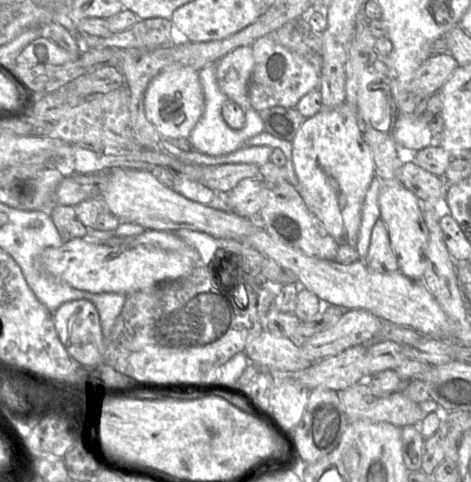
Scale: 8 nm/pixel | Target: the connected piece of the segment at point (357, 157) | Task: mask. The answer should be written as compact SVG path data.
M344 102L303 121L292 142L298 193L306 207L338 245L357 245L361 211L375 177L372 152L356 119L356 108Z

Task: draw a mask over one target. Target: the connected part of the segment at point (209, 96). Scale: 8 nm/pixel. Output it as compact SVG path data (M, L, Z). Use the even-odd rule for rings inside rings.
M215 63L204 66L198 72L204 93L205 109L202 117L187 138L195 151L212 156L229 154L243 147L248 139L265 131L265 126L259 112L253 108L245 112L246 122L242 129L234 130L229 127L221 113L222 106L228 98L217 83Z

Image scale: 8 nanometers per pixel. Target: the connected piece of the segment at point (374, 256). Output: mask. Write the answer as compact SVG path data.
M380 218L372 229L364 263L371 271L377 273L388 274L399 271L398 260L391 247L387 227Z

